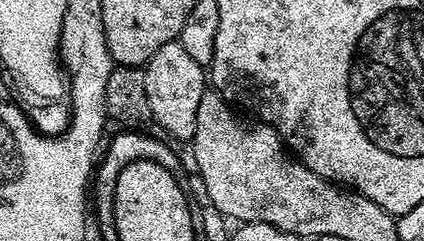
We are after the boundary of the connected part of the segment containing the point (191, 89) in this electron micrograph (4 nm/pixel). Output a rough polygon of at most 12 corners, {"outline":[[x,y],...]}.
{"outline":[[179,39],[143,66],[151,120],[191,141],[205,66]]}

